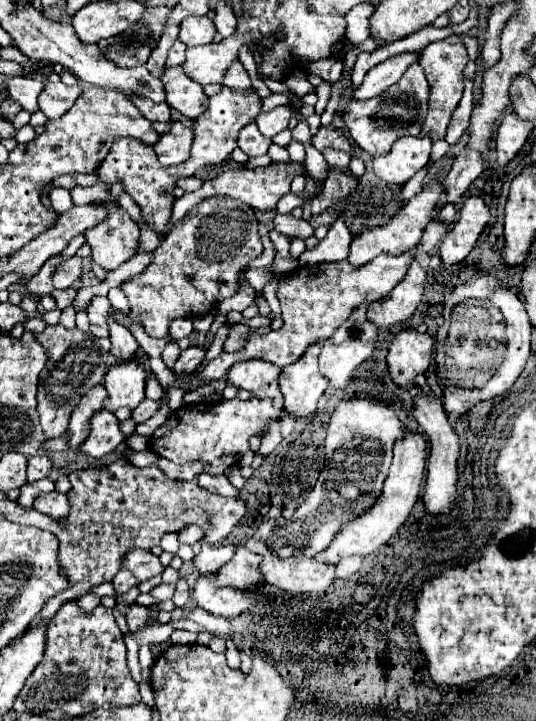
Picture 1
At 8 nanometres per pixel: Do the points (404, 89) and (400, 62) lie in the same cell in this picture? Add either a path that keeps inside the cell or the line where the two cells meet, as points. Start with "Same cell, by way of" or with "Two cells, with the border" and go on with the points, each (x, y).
Two cells, with the border (352, 101), (367, 101), (375, 98), (375, 96), (380, 96), (389, 86), (399, 82), (407, 68), (418, 61)

